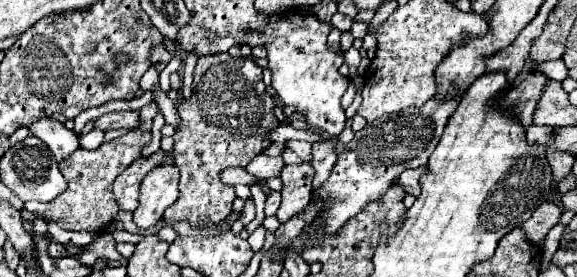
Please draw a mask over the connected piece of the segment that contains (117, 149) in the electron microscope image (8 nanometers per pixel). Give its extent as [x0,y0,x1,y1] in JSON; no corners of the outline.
[25,128,152,234]

